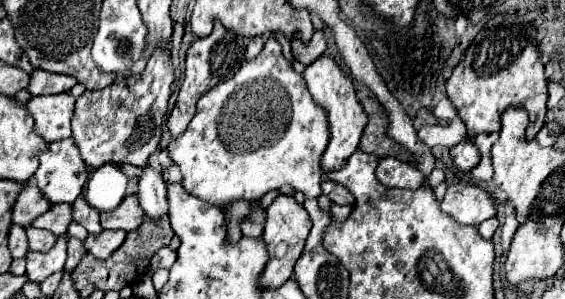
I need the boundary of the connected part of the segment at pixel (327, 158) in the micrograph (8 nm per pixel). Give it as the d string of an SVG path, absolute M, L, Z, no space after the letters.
M322 55L320 59L312 61L306 71L304 71L304 79L308 83L308 89L312 93L312 97L316 99L318 105L322 105L328 111L328 125L330 125L330 143L322 155L322 169L326 171L334 171L340 169L346 159L352 155L352 151L358 149L360 137L368 125L368 115L364 113L362 105L356 99L356 89L352 79L342 71L342 67L334 61L332 55Z

